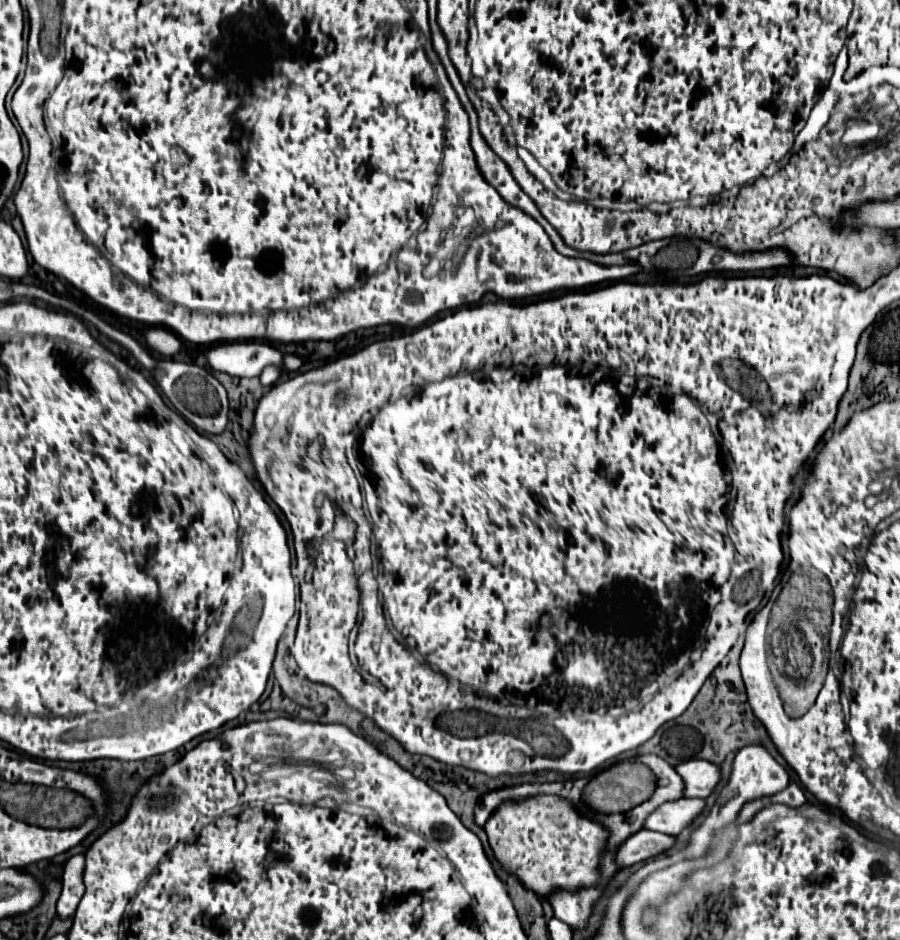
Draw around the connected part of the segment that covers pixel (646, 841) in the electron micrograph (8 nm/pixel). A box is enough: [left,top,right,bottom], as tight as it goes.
[617,829,675,867]

